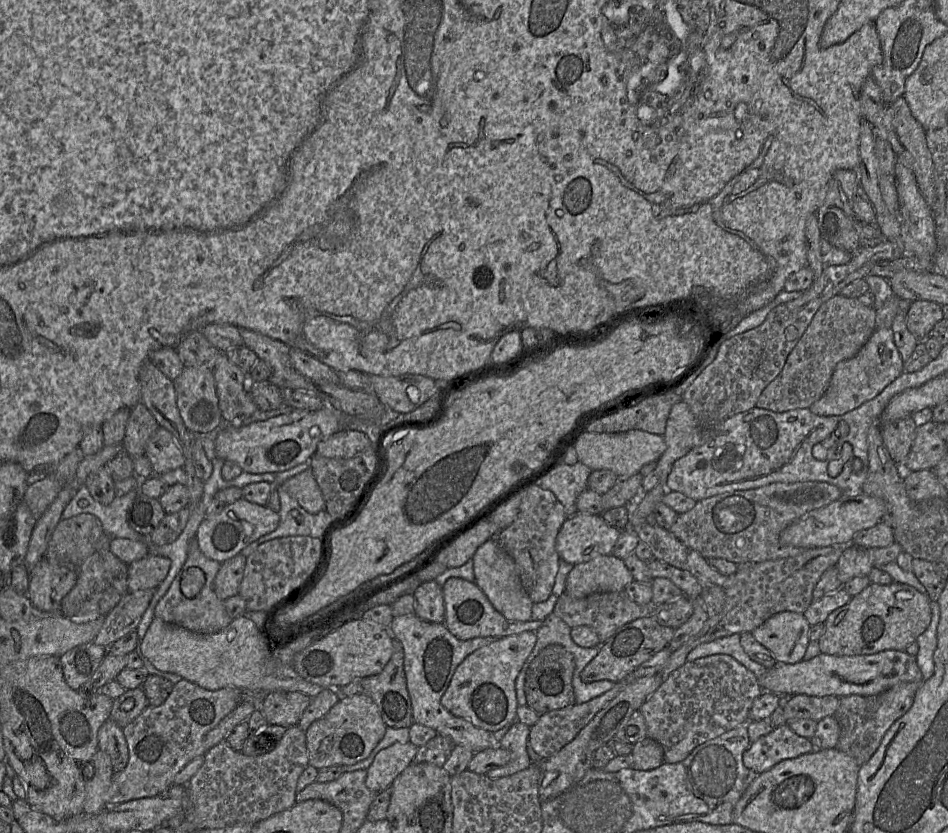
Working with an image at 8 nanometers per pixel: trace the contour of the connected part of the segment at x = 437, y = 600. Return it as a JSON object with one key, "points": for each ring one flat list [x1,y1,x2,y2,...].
{"points":[[431,580,422,582,414,594,414,614,420,619,433,623,444,623,445,606,442,587]]}

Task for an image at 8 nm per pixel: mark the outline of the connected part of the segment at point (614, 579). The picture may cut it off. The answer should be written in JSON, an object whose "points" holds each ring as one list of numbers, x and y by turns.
{"points":[[611,554,600,555,573,566,566,578,565,592,582,598,597,592,622,591,632,581,623,559]]}

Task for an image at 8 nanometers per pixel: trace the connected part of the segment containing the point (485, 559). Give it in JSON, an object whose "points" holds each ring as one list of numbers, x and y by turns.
{"points":[[497,535,478,547,472,557,475,584,487,596,494,608,506,619,529,621,533,602,524,590,514,560,498,544]]}

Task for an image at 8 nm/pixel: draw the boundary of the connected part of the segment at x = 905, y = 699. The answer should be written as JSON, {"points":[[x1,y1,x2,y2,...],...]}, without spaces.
{"points":[[900,683,877,695,840,697,839,707,834,714,840,726,837,748,854,758,860,766,865,764,876,752,891,725,911,708,921,684]]}

